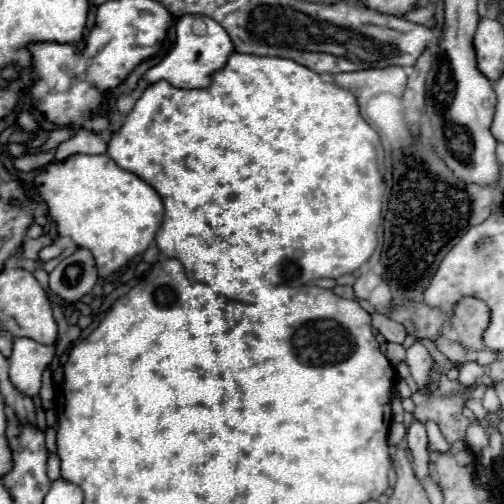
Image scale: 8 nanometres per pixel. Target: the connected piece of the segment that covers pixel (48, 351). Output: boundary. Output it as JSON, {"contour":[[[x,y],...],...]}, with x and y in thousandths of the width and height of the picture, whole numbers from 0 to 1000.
{"contour":[[[28,671],[28,690],[20,714],[20,758],[48,786],[75,786],[83,766],[83,742],[103,718],[111,690],[87,687],[60,671]]]}

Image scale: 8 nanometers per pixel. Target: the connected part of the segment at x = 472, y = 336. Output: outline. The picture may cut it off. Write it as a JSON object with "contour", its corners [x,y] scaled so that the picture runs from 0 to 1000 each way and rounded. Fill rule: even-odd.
{"contour":[[[937,587],[913,591],[905,599],[897,627],[889,631],[893,655],[905,663],[905,675],[929,694],[960,694],[956,663],[972,639],[968,607]]]}

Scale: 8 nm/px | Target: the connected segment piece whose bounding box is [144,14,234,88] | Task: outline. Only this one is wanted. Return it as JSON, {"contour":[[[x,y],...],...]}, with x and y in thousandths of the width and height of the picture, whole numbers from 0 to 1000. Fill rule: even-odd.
{"contour":[[[361,32],[349,44],[349,87],[337,107],[310,131],[302,131],[286,155],[294,167],[313,159],[333,159],[349,175],[405,175],[417,171],[421,147],[444,135],[444,123],[464,103],[464,87],[452,63],[413,32]]]}

